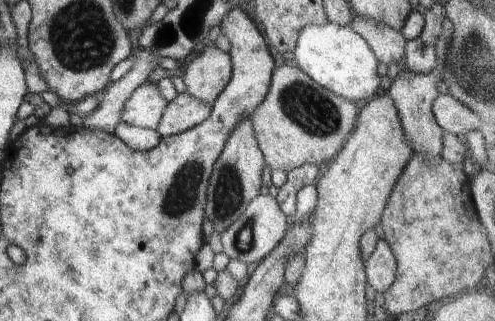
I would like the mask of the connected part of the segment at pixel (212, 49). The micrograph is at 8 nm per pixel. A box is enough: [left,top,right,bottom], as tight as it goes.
[182,45,231,105]

